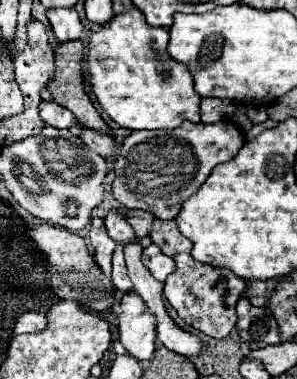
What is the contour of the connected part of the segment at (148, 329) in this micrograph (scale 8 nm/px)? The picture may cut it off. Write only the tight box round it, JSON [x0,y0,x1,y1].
[118,293,154,361]

